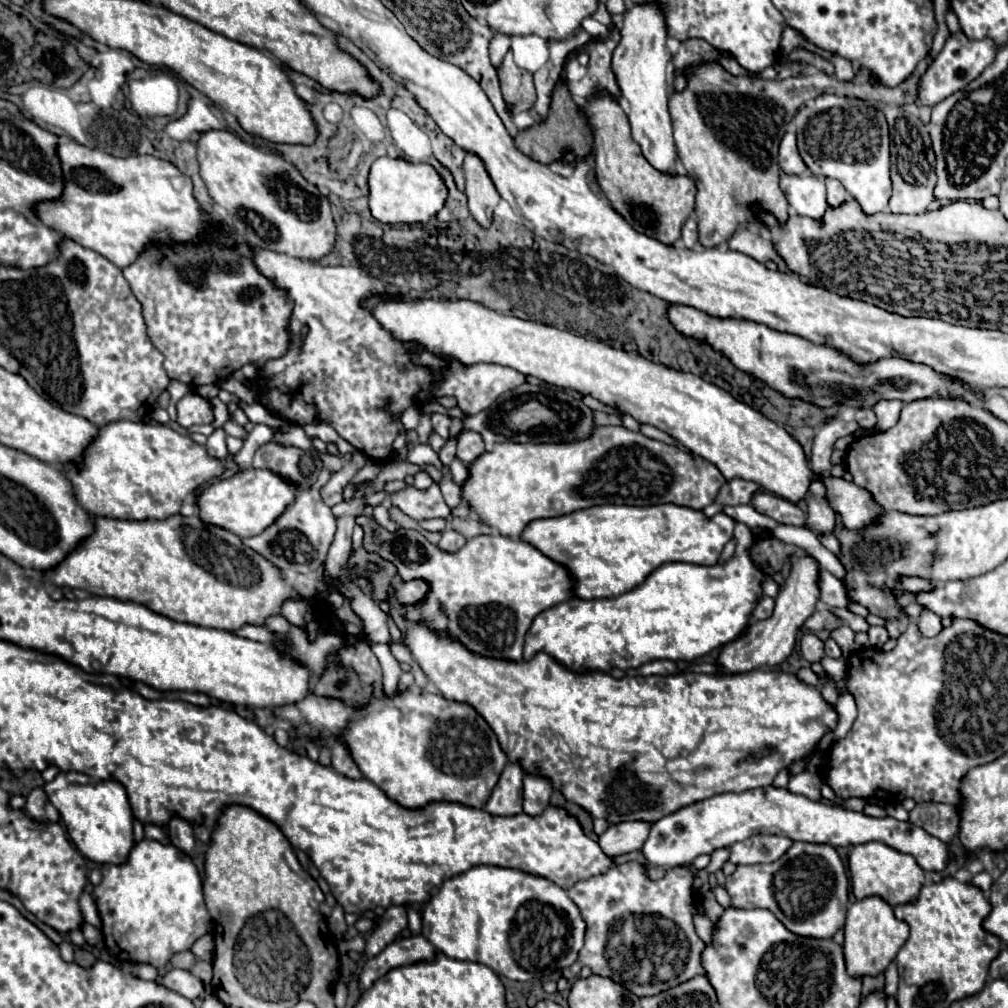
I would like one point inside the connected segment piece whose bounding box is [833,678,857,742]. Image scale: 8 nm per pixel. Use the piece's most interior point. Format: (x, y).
(846, 708)

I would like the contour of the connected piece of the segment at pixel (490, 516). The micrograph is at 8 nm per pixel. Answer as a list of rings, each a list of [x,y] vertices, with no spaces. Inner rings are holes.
[[[595,426],[587,440],[575,440],[575,444],[495,444],[493,452],[481,454],[469,466],[469,480],[463,486],[463,498],[469,502],[483,524],[499,528],[503,536],[519,538],[525,526],[539,518],[557,518],[597,504],[629,504],[649,506],[673,502],[703,510],[713,502],[719,488],[725,484],[721,470],[705,458],[679,450],[659,440],[645,438],[639,432],[631,432],[623,426]]]

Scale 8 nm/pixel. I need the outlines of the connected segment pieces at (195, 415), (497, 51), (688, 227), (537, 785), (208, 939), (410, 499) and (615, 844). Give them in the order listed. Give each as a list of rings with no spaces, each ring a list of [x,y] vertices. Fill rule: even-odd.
[[[189,392],[187,396],[183,396],[177,402],[176,410],[179,412],[179,426],[183,428],[189,428],[195,424],[213,424],[211,404],[195,392]]]
[[[497,32],[497,34],[491,38],[491,42],[489,42],[491,62],[493,62],[495,66],[499,66],[501,60],[503,60],[503,56],[507,54],[509,48],[511,48],[511,36],[507,36],[507,34],[499,34],[499,32]]]
[[[693,216],[683,224],[681,238],[683,238],[683,242],[685,242],[687,248],[697,248],[697,244],[699,244],[697,242],[697,222],[695,222]]]
[[[527,772],[523,778],[523,812],[535,816],[545,810],[553,792],[551,782],[535,772]]]
[[[211,934],[201,936],[201,938],[199,938],[199,940],[193,944],[191,952],[193,952],[193,954],[199,958],[199,960],[207,960],[207,962],[211,962],[211,960],[213,960],[213,956],[215,956],[213,936],[211,936]]]
[[[431,484],[427,490],[417,490],[413,486],[405,488],[393,494],[391,502],[417,522],[429,518],[447,518],[451,514],[451,508],[441,496],[439,484]]]
[[[633,820],[633,822],[619,822],[609,826],[599,836],[599,846],[607,856],[621,856],[633,850],[639,850],[651,830],[651,824]]]

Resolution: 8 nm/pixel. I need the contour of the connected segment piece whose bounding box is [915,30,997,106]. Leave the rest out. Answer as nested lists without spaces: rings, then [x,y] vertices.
[[[961,30],[951,34],[943,46],[943,50],[935,56],[931,66],[925,70],[925,74],[919,80],[919,100],[915,100],[917,106],[935,106],[943,102],[947,96],[963,90],[971,80],[979,78],[981,72],[993,64],[997,54],[997,46],[991,38],[983,40],[969,40]]]

